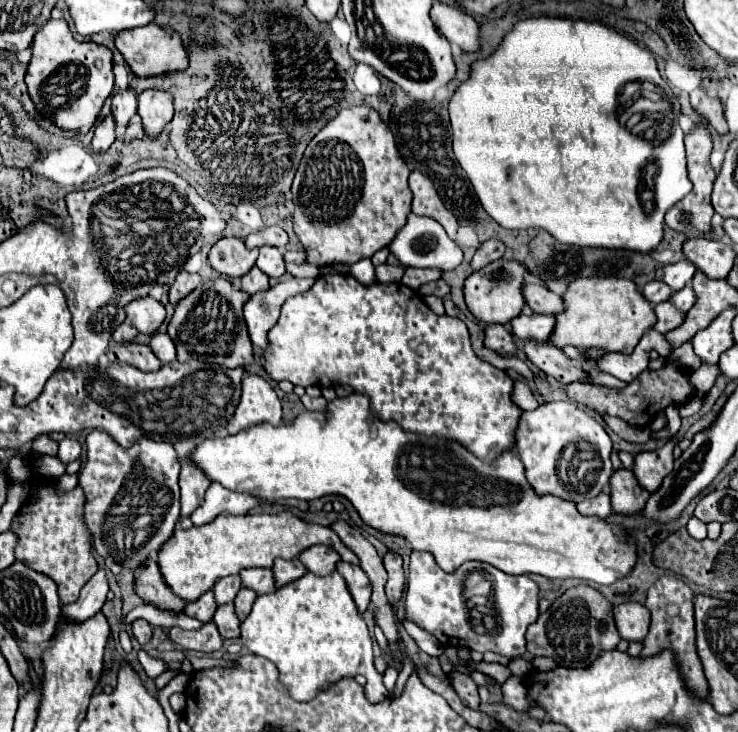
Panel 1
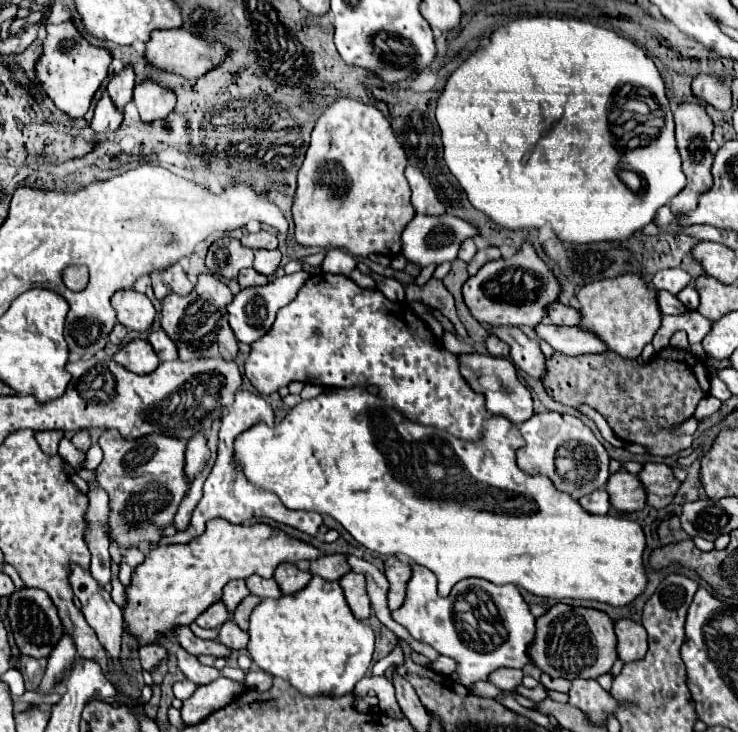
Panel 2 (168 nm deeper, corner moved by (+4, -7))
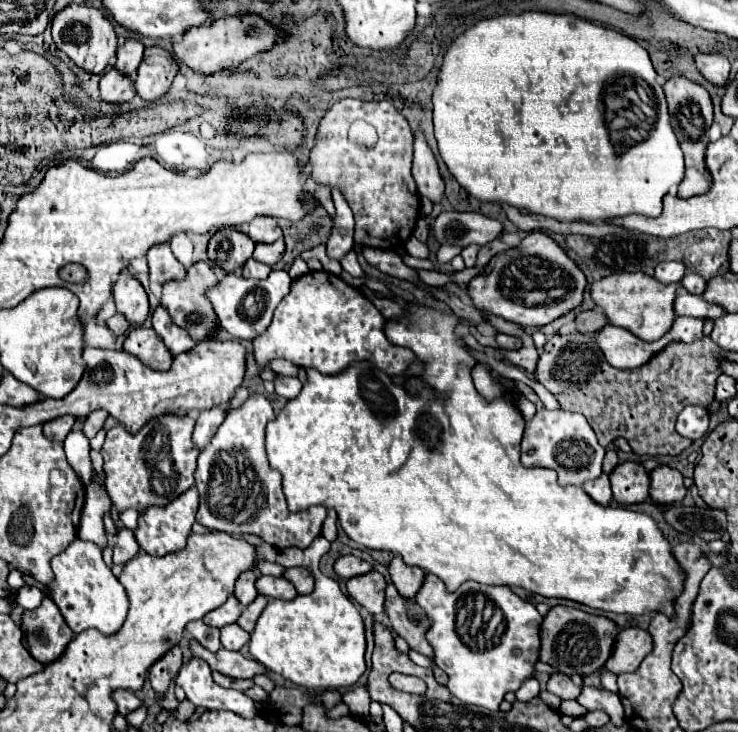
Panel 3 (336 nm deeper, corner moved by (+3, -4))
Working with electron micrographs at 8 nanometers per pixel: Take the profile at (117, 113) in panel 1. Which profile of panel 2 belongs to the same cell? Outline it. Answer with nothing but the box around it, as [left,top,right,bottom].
[108,64,136,110]

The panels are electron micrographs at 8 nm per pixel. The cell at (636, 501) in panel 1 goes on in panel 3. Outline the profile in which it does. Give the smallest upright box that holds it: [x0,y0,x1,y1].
[609,463,649,505]

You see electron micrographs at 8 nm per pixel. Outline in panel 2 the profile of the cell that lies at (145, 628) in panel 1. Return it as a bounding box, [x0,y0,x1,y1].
[138,644,168,672]

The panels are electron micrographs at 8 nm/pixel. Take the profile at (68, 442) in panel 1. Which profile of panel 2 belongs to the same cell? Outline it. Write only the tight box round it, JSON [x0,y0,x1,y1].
[72,430,92,452]

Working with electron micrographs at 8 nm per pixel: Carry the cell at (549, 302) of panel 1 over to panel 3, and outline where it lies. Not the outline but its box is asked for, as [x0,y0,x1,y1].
[575,307,607,335]

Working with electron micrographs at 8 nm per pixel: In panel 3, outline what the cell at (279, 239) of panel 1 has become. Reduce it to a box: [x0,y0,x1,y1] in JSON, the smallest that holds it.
[247,217,281,243]

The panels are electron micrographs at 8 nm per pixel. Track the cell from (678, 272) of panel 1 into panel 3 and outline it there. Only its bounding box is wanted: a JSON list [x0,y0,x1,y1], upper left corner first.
[655,261,685,285]

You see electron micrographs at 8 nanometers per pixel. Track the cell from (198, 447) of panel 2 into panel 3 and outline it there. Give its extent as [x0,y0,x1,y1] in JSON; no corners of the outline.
[193,407,225,451]

